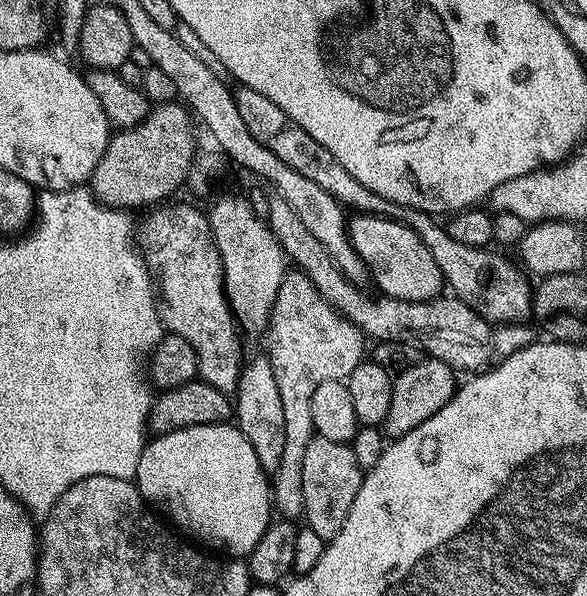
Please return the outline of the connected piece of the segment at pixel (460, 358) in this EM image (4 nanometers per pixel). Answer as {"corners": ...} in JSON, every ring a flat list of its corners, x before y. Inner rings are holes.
{"corners":[[276,194,270,195,270,212,267,217,269,229,275,234,286,257,293,260,299,271,319,290,319,294,341,316,345,316,366,337,374,341,394,340,416,344,432,359,439,360,454,371,475,372,482,369,492,355,492,325,462,300,454,296,440,296,423,302,396,300,381,294,373,301,364,287,353,284,335,266,331,254,303,226,302,220,287,206,287,201],[373,336,373,337,372,337]]}

